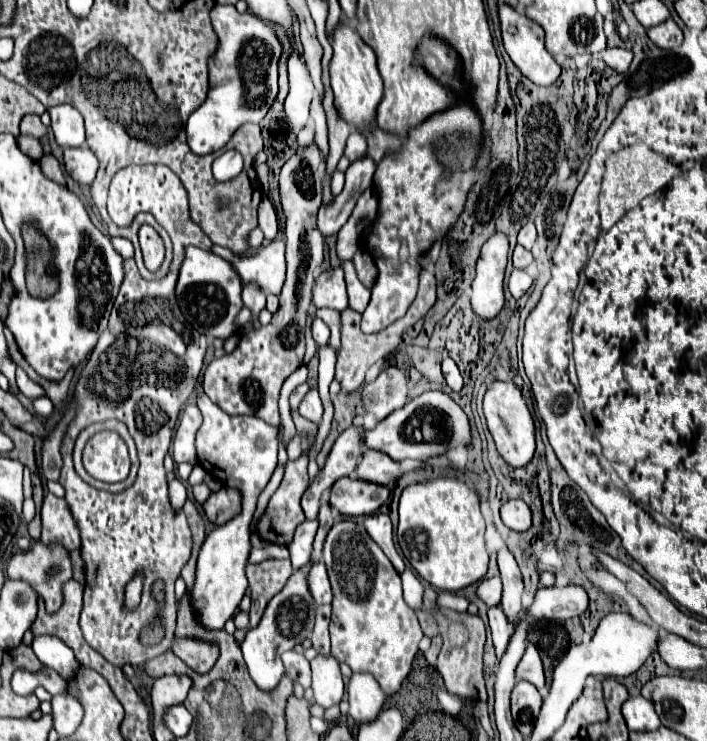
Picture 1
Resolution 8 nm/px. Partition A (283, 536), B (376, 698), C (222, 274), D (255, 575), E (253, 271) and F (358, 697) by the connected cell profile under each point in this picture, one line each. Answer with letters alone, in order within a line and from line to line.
A
B F
C
D
E

